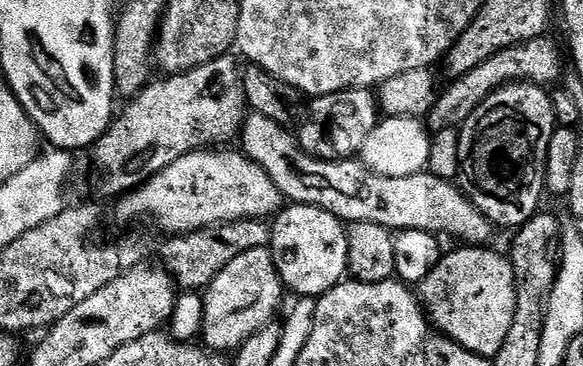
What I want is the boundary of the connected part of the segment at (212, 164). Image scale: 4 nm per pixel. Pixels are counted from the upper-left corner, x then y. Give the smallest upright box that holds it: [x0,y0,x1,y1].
[116,151,282,235]

